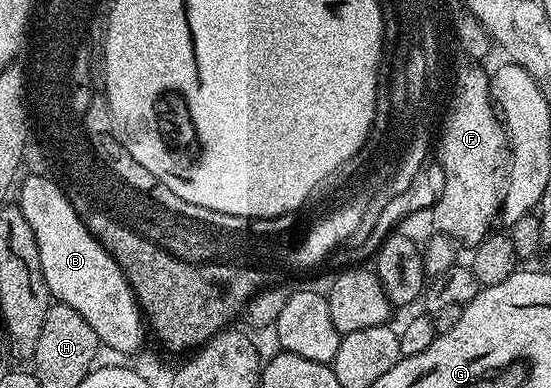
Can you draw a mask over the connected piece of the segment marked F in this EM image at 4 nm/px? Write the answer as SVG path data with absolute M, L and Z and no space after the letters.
M467 64L463 71L455 78L455 95L451 98L451 107L446 107L445 117L441 122L441 129L438 131L437 140L439 138L439 162L443 165L443 191L438 191L437 197L434 199L433 205L430 207L429 214L431 214L431 222L436 226L435 230L440 235L450 238L455 244L461 244L464 242L467 248L473 248L481 241L481 239L487 237L492 233L493 227L496 225L501 209L501 171L504 169L505 163L509 158L509 147L507 145L507 132L503 128L500 115L497 113L497 107L491 97L491 80L488 71L483 71L479 64Z

